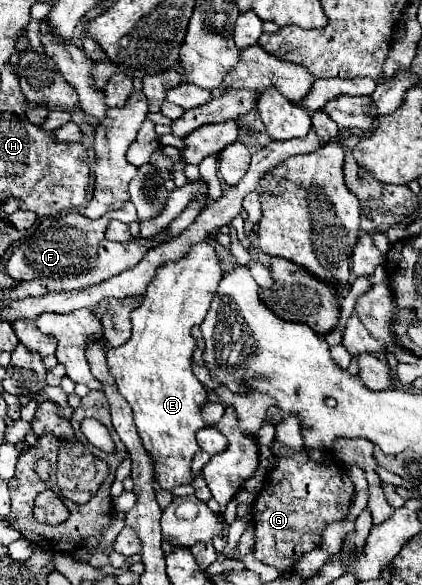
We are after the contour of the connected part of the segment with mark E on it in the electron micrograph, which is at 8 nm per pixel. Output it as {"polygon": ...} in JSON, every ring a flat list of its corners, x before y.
{"polygon":[[208,238,192,246,186,258,164,264,150,282,142,304,132,310,132,338,120,348,106,348,108,370,134,410,138,434,154,462,154,478,164,490,192,482,192,458,200,452,196,432,208,426,200,416,208,394,190,368,196,348,190,330,206,318,222,276,214,242]]}

